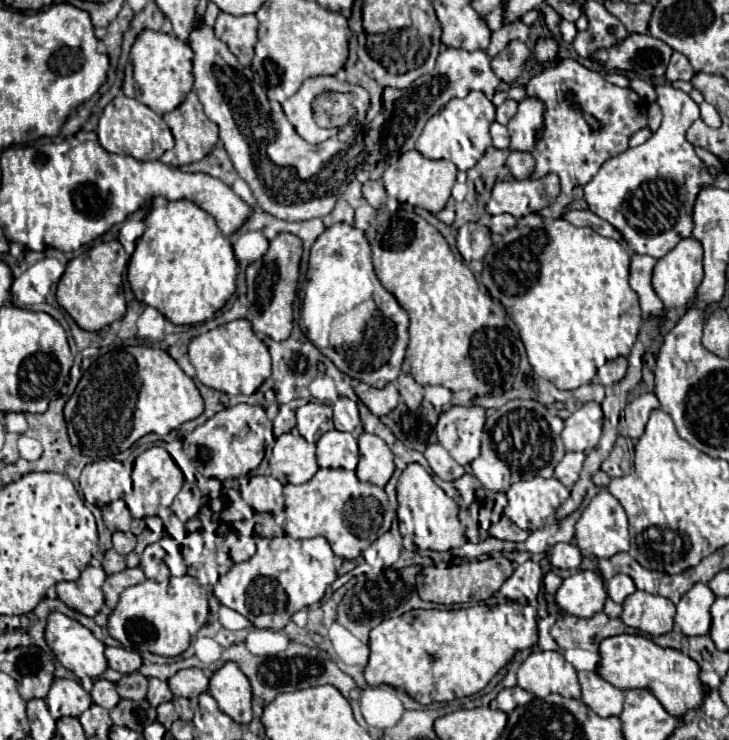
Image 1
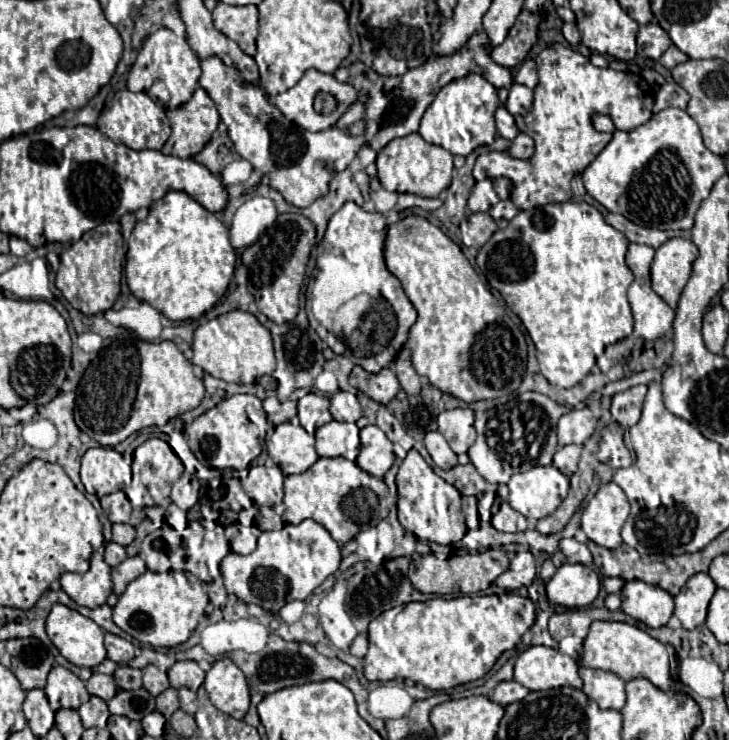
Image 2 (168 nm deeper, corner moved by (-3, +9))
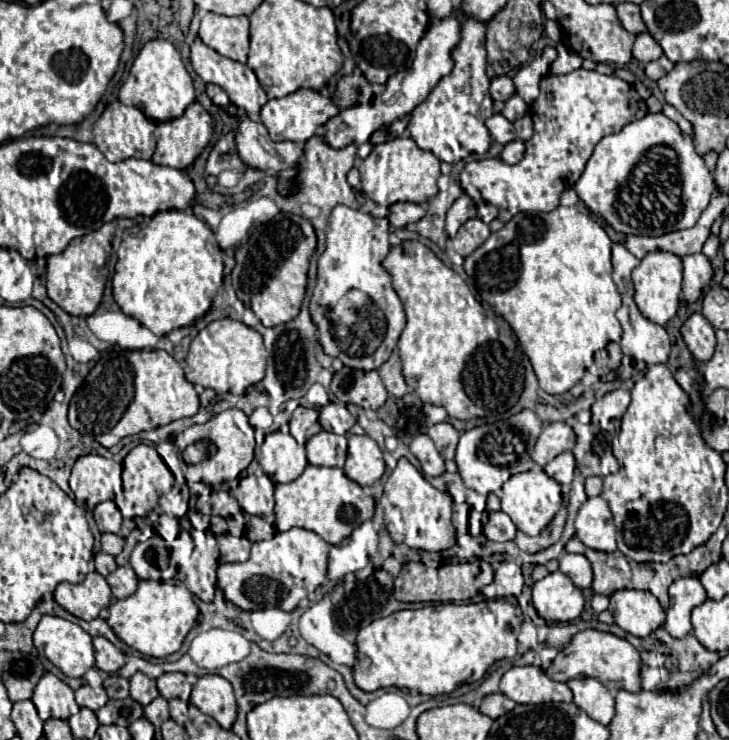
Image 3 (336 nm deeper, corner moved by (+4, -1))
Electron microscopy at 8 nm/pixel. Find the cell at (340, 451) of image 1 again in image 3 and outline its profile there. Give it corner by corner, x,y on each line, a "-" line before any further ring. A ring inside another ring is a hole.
319,432
307,440
307,460
313,466
343,468
345,458
347,458
347,436

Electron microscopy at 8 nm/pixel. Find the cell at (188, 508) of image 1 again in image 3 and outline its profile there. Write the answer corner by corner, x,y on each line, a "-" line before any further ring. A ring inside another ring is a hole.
177,480
175,486
173,486
173,490
167,492
167,494
163,494
159,498
159,508
167,516
183,518
187,514
187,502
189,502
189,490
183,484
183,480

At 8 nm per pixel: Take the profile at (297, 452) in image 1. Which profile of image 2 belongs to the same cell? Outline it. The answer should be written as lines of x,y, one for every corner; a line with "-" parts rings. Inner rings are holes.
284,422
274,428
274,434
266,442
268,456
284,474
302,474
316,460
315,436
310,436
300,424

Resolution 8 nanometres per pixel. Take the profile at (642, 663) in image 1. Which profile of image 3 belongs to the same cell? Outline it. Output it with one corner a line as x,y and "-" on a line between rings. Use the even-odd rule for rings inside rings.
583,630
577,632
567,648
559,652
559,656
553,660
553,664
547,668
547,676
557,682
567,682
571,678
597,678
601,684
605,684
609,690
629,690
639,692
641,690
641,654
639,650
629,644
625,638
619,638
609,632
599,630

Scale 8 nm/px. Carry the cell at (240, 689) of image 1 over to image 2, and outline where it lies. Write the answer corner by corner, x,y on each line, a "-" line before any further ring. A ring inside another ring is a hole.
222,658
212,664
212,668
206,672
204,688
212,704
224,714
230,714
232,718
244,718
248,712
248,682
230,658

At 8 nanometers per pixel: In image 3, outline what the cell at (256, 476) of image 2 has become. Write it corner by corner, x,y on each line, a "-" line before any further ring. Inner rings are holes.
263,472
263,476
253,478
253,486
247,486
237,494
239,504
247,514
255,514
263,518
273,514
273,504
275,504
273,482
265,475
267,474

